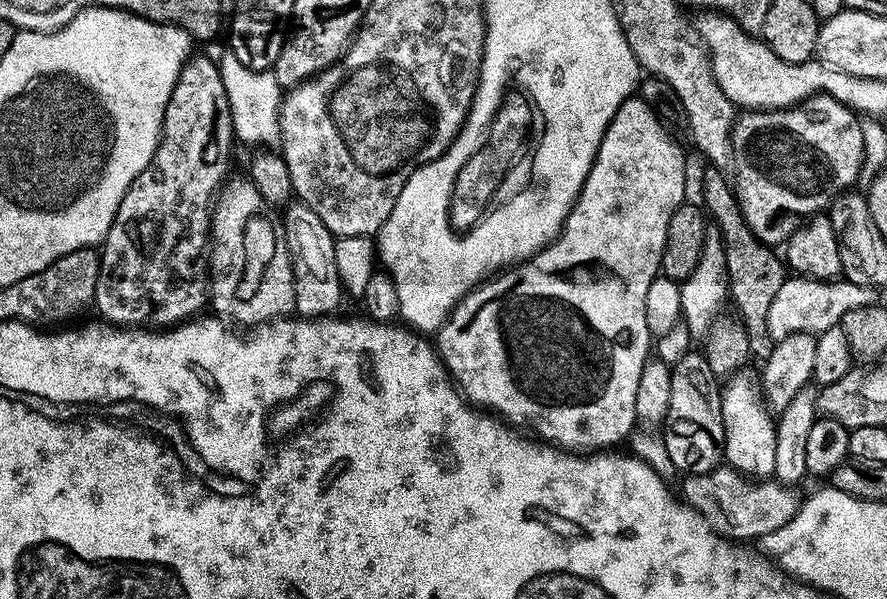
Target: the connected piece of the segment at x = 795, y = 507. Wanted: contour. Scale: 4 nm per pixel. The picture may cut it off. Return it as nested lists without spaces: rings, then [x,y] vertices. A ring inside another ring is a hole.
[[[729,466],[715,468],[710,474],[689,476],[683,481],[684,496],[689,508],[696,512],[712,527],[717,536],[728,542],[748,542],[744,540],[763,541],[765,536],[774,534],[786,526],[800,512],[802,496],[791,487],[785,487],[779,482],[753,482],[749,477]]]

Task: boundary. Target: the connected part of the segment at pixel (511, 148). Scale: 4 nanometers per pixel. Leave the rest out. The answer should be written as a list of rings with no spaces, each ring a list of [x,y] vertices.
[[[512,90],[504,97],[504,104],[500,108],[496,120],[492,123],[492,134],[488,137],[488,145],[485,146],[477,156],[470,158],[470,162],[468,162],[458,174],[456,185],[452,191],[451,209],[451,222],[456,230],[471,230],[485,219],[486,213],[484,213],[484,211],[491,206],[492,199],[496,196],[496,191],[498,191],[499,188],[501,191],[502,185],[510,176],[508,167],[512,164],[512,155],[519,150],[520,143],[527,138],[528,131],[532,128],[532,112],[534,116],[533,105],[523,91]]]

